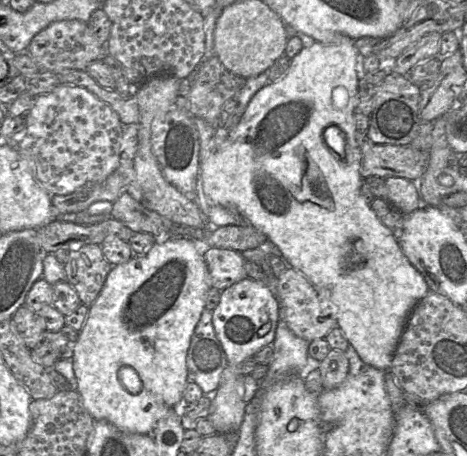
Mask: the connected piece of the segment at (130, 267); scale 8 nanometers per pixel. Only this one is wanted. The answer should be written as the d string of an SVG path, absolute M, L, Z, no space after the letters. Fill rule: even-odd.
M171 238L168 240L157 240L157 242L144 254L133 255L133 257L131 259L129 259L127 262L122 263L122 264L117 264L117 265L114 265L111 267L111 270L106 278L105 284L102 288L102 291L100 292L97 299L94 301L94 303L89 307L88 317L85 321L83 328L79 331L78 341L76 343L73 358L72 358L73 370L74 370L77 382L78 382L77 391L79 392L80 396L82 397L82 401L83 401L85 408L88 410L88 412L90 413L90 415L92 416L92 418L95 421L96 420L106 420L109 423L115 425L116 427L118 427L124 431L130 432L130 433L151 434L152 435L152 432L153 432L154 428L156 427L158 421L163 416L165 416L170 409L172 409L174 407L180 407L184 403L183 402L183 394L184 394L185 388L189 382L188 369L187 369L187 354L188 354L188 350L190 347L190 343L191 343L191 339L192 339L194 330L195 330L196 326L201 318L201 314L202 314L203 310L205 309L206 297L207 297L208 290L211 288L208 268L207 268L207 265L206 265L206 263L204 261L204 257L203 257L203 249L204 248L214 248L214 247L202 247L197 242L190 240L188 238ZM123 366L133 367L138 372L139 376L141 377L142 382L143 382L143 389L141 390L141 392L139 394L137 394L137 395L131 394L124 388L124 386L120 380L120 377L119 377L120 369Z

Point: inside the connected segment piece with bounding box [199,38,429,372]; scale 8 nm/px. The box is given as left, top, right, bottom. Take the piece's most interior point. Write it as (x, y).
(275, 169)

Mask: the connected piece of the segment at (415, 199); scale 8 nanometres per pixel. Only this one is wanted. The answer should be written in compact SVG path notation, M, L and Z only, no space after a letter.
M389 176L385 178L385 188L385 199L404 215L422 206L418 190L411 180Z

